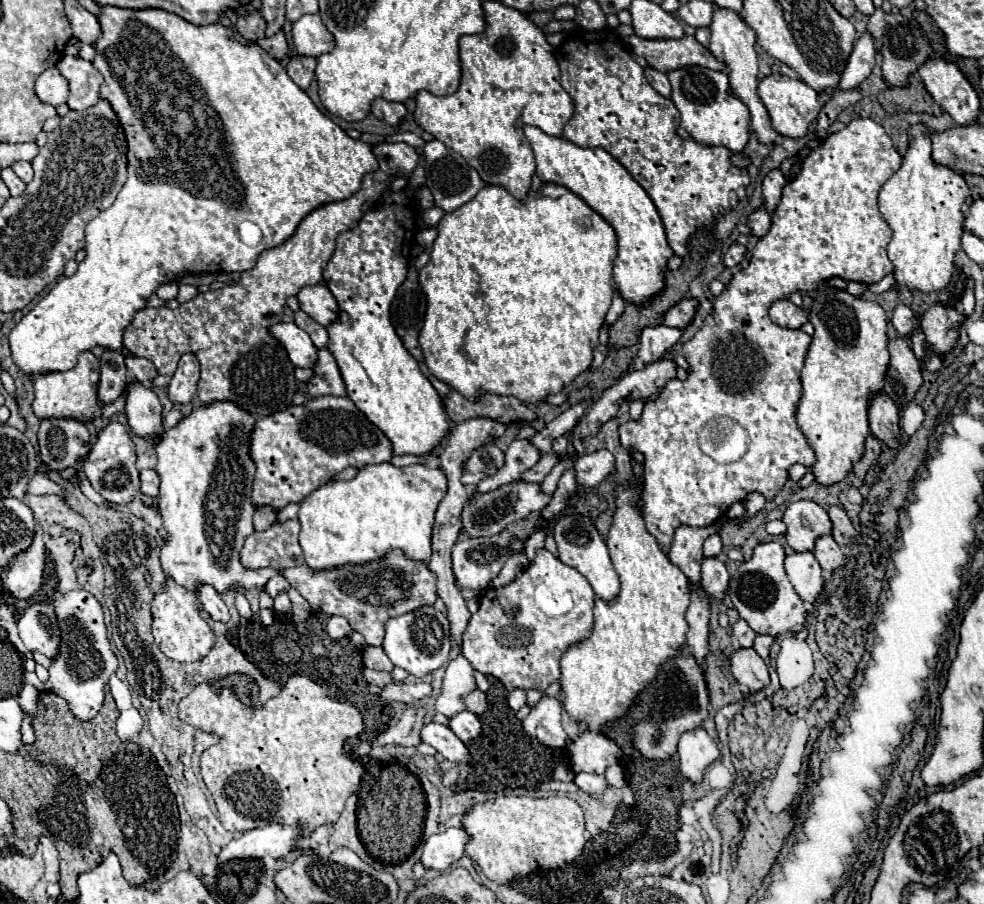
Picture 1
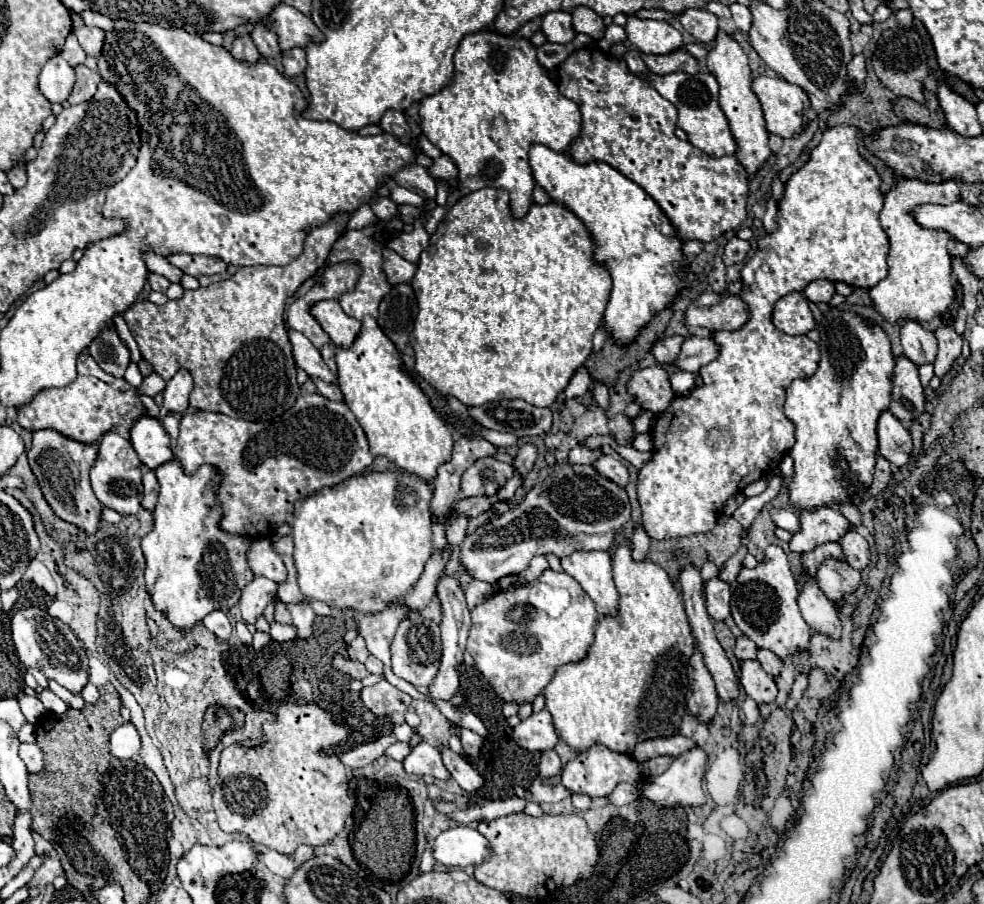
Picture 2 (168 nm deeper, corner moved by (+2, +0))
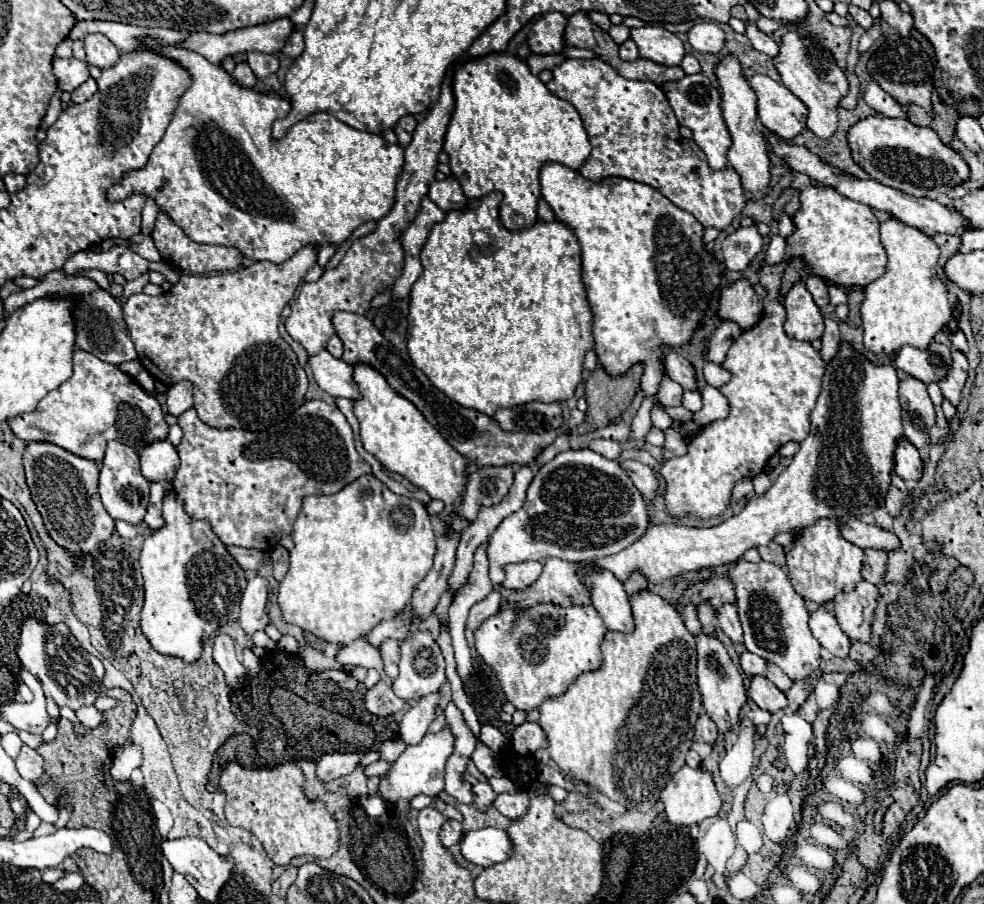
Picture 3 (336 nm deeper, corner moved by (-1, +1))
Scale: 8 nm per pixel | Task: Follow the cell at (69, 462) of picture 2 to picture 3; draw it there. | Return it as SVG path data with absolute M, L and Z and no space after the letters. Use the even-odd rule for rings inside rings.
M29 441L23 455L23 467L31 497L57 545L75 555L85 555L91 553L101 541L111 537L115 531L115 521L101 505L101 497L97 497L99 467L95 461L69 453L53 443Z

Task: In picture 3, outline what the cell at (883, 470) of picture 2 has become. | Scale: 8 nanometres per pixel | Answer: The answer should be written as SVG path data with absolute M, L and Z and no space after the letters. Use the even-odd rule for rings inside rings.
M891 473L891 487L889 487L887 495L885 495L885 507L887 507L887 511L891 515L897 515L899 509L901 509L901 505L907 501L907 495L909 495L909 491L907 491L903 479L897 473Z

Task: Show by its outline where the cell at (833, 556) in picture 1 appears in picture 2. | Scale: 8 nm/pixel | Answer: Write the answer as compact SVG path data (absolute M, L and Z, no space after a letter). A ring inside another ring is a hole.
M830 558L820 566L820 570L816 574L816 582L818 582L820 590L826 594L826 598L830 598L836 604L836 608L840 608L842 598L852 594L860 586L862 578L860 578L858 570L850 568L844 562Z

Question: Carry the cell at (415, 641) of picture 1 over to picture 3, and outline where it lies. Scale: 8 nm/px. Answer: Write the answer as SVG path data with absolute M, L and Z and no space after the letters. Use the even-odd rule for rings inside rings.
M417 629L401 641L399 649L401 649L399 677L393 681L393 691L409 703L419 701L423 695L439 691L439 687L445 683L445 659L431 633Z

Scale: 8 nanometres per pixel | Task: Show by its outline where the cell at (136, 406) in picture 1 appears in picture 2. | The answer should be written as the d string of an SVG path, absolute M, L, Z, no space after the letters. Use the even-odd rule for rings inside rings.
M148 414L132 426L130 442L132 442L140 462L150 470L156 470L158 466L162 466L174 458L170 436L162 428L162 424L158 420L150 418Z

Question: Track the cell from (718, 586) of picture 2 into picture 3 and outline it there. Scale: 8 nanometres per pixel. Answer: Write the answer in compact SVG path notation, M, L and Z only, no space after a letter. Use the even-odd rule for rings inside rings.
M721 603L717 607L717 621L719 621L719 627L725 631L725 635L733 643L743 643L741 623L739 623L739 617L737 617L737 607L733 603Z

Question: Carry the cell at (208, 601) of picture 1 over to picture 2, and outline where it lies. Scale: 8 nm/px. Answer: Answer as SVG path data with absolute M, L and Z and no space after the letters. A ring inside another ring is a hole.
M214 610L212 614L208 614L208 616L202 620L202 624L204 624L214 636L218 636L220 640L228 640L230 634L232 634L230 620L228 620L228 616L226 616L222 610Z

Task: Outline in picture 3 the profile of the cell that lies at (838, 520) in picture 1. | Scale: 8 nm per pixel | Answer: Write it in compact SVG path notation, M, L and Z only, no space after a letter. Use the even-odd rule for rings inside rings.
M863 549L865 559L863 559L863 569L861 575L863 579L867 579L869 583L881 583L883 581L883 573L885 573L885 561L887 561L887 553L879 551L879 549Z

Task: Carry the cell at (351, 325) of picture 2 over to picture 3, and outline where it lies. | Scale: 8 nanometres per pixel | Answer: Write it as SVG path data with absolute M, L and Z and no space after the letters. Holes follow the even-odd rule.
M337 311L337 313L333 313L331 321L333 321L335 331L337 331L337 335L345 347L343 361L351 363L351 365L367 363L367 365L373 365L377 371L381 371L385 375L385 379L389 381L389 385L397 393L401 393L403 397L413 401L417 405L417 409L425 415L425 419L439 429L439 433L447 439L447 443L453 449L457 449L463 457L471 459L475 465L479 465L479 467L483 467L483 465L527 465L551 441L539 433L503 431L497 425L497 421L493 421L489 415L479 413L475 409L461 407L459 403L451 401L445 393L441 393L427 379L427 375L421 369L417 369L411 363L407 353L399 351L385 337L381 337L381 333L375 329L371 319L367 319L365 315L357 315L357 313L349 313L349 311Z

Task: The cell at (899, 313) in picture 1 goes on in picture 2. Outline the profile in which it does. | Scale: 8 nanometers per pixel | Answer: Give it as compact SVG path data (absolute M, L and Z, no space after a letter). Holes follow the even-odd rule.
M912 320L904 322L904 326L900 328L900 340L902 340L904 356L912 360L916 366L932 364L936 360L938 342L934 334L922 328L918 322L912 322Z

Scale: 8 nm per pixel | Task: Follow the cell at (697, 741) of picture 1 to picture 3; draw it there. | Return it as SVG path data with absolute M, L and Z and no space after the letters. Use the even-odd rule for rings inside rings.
M683 765L677 773L673 773L669 777L669 781L661 789L661 795L659 797L661 797L663 805L665 805L667 819L673 825L693 825L693 823L701 823L703 819L717 815L719 809L721 809L721 799L717 795L713 777L703 767L693 769L689 765Z

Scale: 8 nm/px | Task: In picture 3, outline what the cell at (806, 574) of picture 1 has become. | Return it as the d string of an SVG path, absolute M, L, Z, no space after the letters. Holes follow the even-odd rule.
M823 605L817 607L809 617L809 627L813 631L813 637L821 643L821 647L825 647L837 657L847 657L851 639L843 633L831 611L827 611Z

